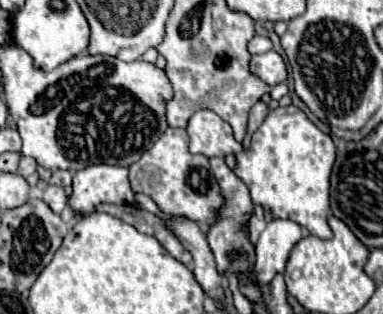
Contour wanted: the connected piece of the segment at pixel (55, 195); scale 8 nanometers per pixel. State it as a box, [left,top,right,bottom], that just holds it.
[41,184,67,214]

